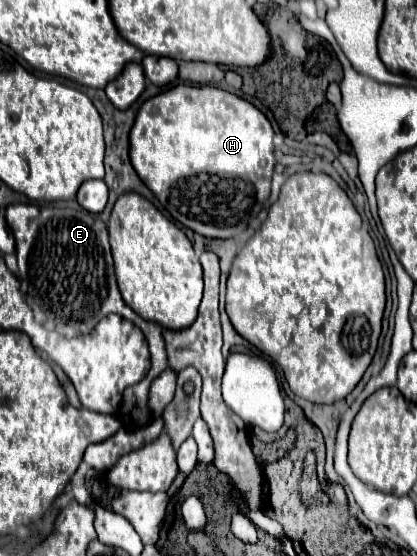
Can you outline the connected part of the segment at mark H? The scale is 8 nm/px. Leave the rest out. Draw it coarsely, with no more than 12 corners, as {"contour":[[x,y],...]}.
{"contour":[[177,84],[137,112],[129,160],[161,206],[233,238],[271,192],[251,102]]}

